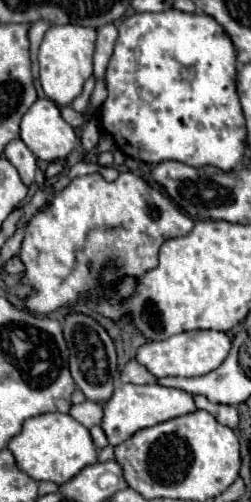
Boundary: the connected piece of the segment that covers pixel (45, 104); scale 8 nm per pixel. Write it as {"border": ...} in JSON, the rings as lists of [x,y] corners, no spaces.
{"border":[[[38,99],[20,123],[20,137],[42,161],[66,159],[76,147],[76,131],[60,115],[60,107],[50,99]]]}

